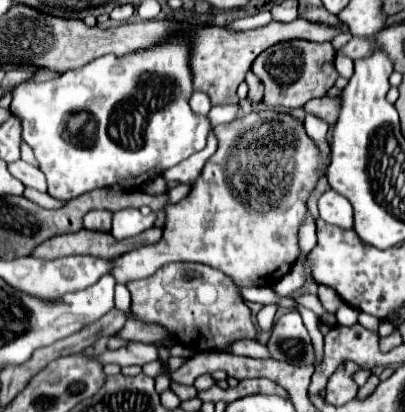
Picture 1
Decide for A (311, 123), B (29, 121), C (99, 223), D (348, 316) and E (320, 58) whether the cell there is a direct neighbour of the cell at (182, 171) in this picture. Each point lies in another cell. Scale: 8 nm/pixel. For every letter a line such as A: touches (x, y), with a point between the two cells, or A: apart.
A: apart
B: touches (190, 155)
C: apart
D: apart
E: apart

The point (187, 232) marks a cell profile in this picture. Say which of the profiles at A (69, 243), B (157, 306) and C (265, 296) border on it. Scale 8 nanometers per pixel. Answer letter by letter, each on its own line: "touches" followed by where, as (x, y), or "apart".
A: touches (140, 246)
B: touches (192, 262)
C: touches (256, 286)

